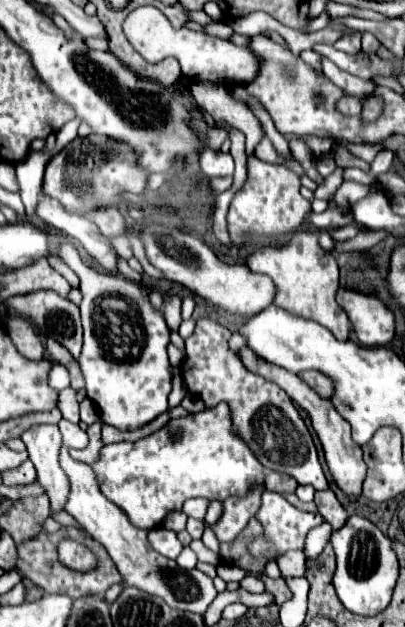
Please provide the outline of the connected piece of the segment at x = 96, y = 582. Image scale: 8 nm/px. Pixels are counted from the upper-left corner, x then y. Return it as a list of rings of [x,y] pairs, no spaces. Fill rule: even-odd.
[[[62,528],[56,534],[40,534],[40,536],[28,540],[28,542],[20,544],[18,546],[18,570],[24,572],[26,578],[30,578],[36,586],[44,588],[48,594],[68,594],[72,600],[80,598],[84,594],[104,594],[116,582],[124,584],[120,572],[116,570],[116,566],[112,562],[112,558],[108,556],[108,552],[94,538],[90,538],[86,532],[76,530],[76,528]],[[64,536],[68,536],[68,538],[76,540],[76,542],[84,544],[96,556],[96,560],[98,560],[96,568],[92,568],[88,572],[80,572],[80,570],[72,570],[72,568],[64,566],[58,560],[58,542]]]

